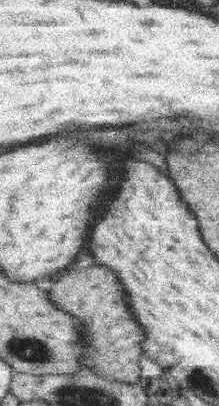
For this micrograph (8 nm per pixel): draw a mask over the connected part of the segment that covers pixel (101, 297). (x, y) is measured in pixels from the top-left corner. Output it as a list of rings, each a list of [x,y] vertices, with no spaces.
[[[97,263],[86,268],[75,270],[72,266],[61,276],[50,290],[51,300],[61,309],[80,319],[86,329],[86,352],[84,353],[87,368],[95,374],[108,377],[115,382],[137,384],[142,381],[141,354],[144,353],[144,341],[148,338],[144,327],[136,320],[136,314],[130,307],[129,294],[121,284],[116,271]]]

